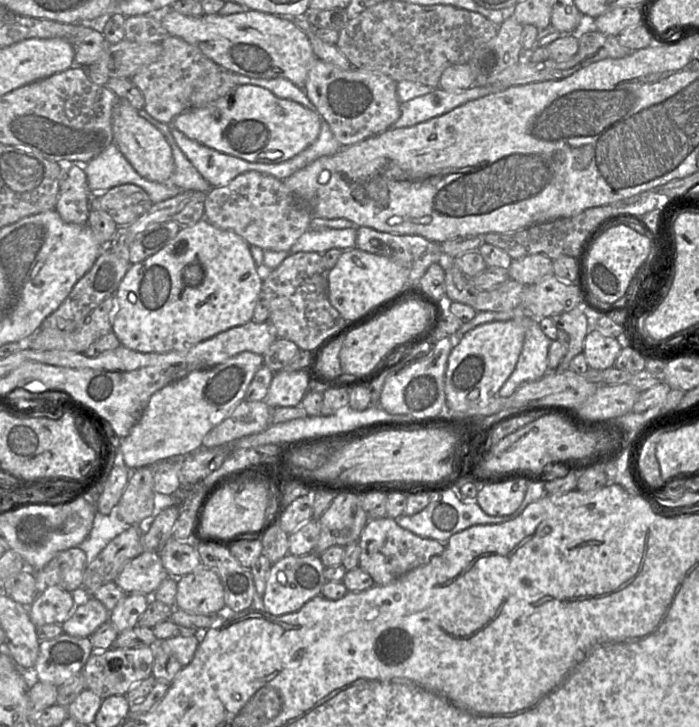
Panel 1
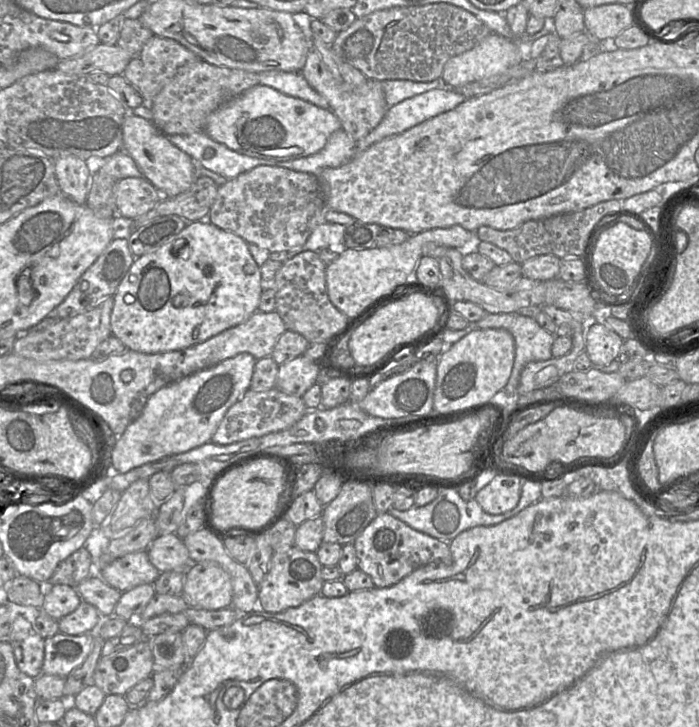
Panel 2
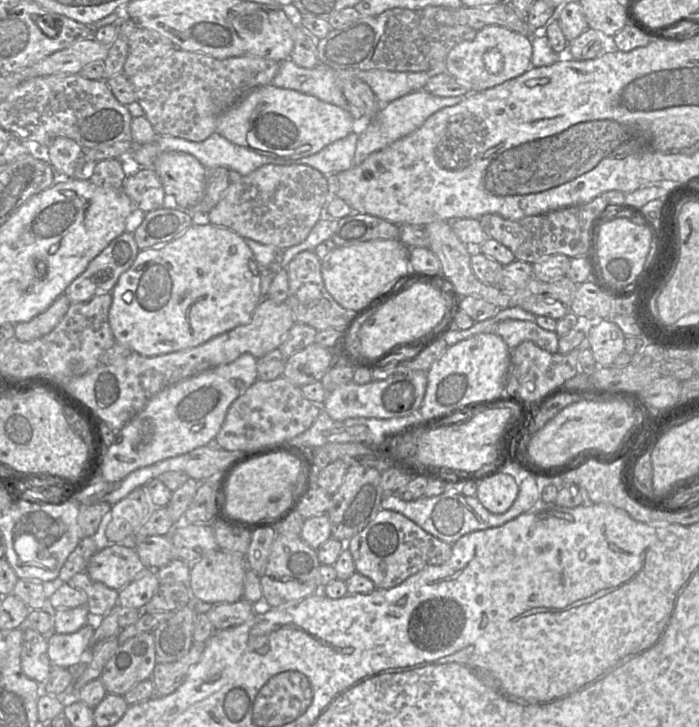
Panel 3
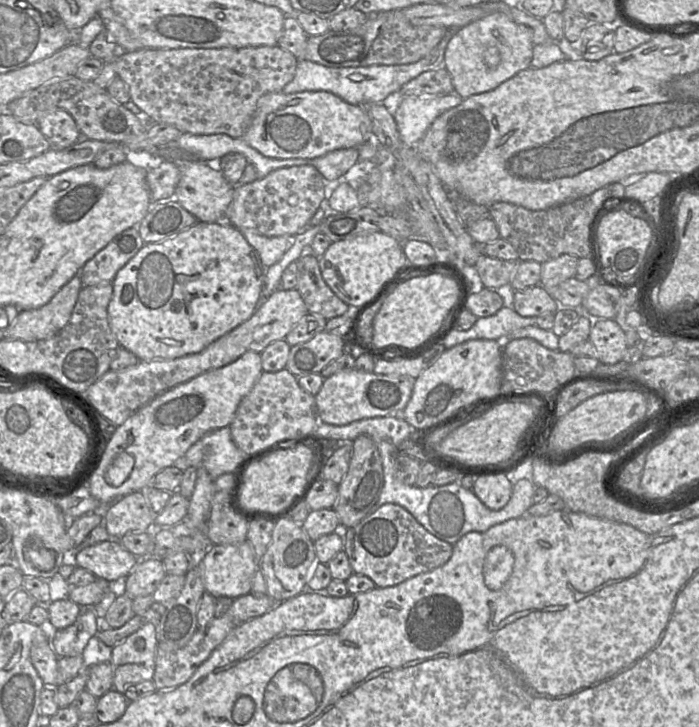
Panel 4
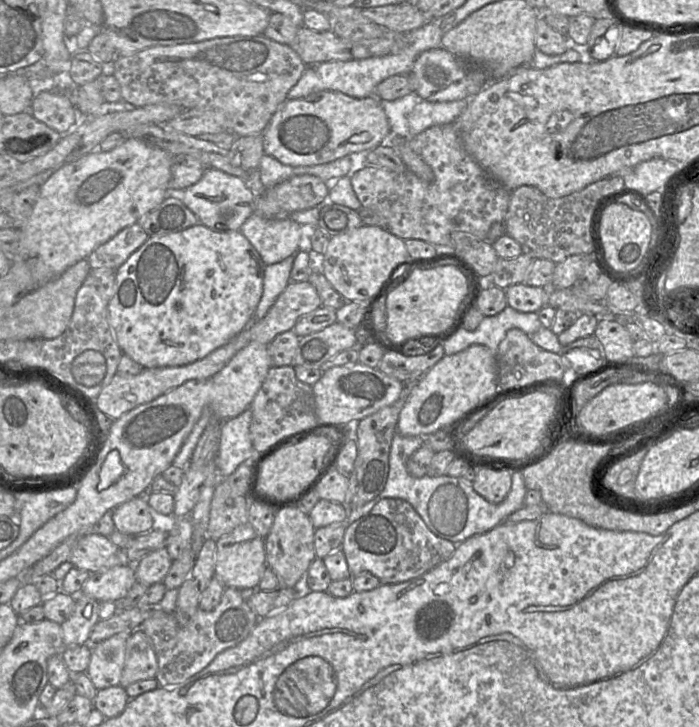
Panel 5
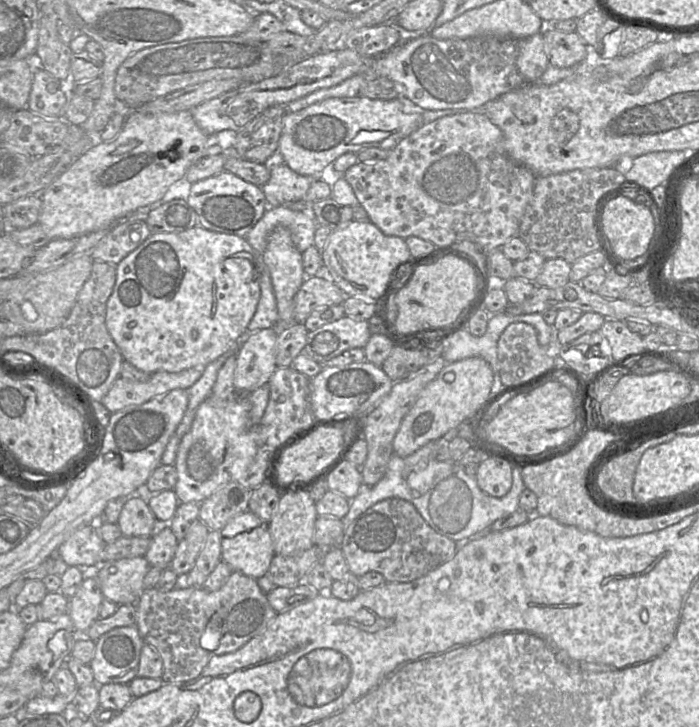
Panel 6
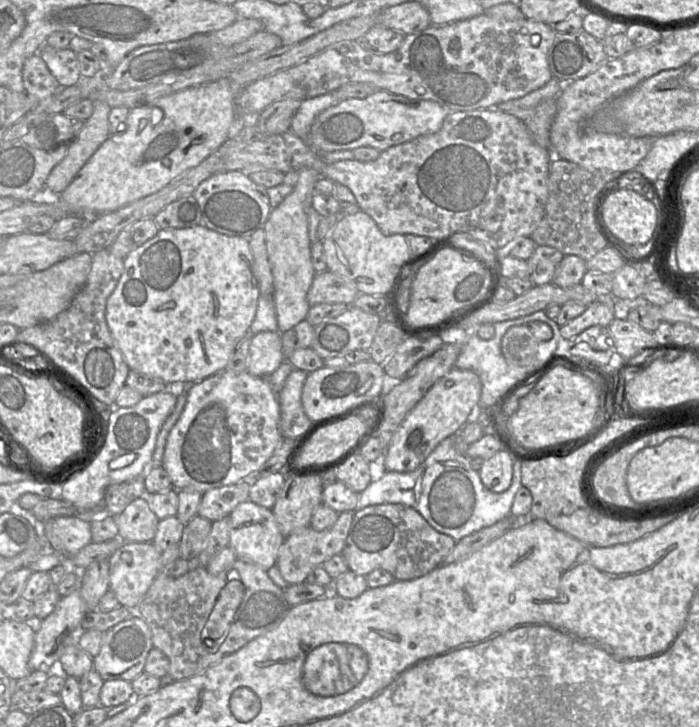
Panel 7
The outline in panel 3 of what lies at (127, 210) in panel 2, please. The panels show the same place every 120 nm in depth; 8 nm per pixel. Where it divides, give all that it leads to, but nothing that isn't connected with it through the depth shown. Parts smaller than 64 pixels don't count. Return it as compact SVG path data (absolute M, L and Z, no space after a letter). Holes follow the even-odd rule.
M153 167L144 168L137 174L126 177L122 189L134 207L145 213L164 207L164 188Z

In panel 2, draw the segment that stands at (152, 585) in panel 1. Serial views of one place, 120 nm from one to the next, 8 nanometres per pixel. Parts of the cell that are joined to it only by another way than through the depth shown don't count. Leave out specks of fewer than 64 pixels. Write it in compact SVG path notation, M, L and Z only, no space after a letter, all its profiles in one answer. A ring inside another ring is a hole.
M147 550L129 553L117 558L100 570L100 576L111 587L121 593L129 591L143 584L154 584L160 572L150 562Z

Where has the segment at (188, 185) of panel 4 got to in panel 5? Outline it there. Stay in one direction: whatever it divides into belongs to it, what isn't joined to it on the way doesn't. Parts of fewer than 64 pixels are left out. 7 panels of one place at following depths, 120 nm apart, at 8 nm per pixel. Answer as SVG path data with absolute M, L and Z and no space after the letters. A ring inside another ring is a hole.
M207 168L197 183L185 189L182 200L198 218L199 224L214 231L239 231L255 213L255 201L256 196L244 179L215 168Z

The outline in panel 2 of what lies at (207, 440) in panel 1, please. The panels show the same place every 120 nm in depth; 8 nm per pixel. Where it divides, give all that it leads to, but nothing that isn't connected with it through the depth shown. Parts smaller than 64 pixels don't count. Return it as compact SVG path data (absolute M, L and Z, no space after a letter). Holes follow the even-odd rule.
M276 387L264 392L248 389L241 399L227 410L211 441L219 445L228 445L285 430L298 422L306 411L307 407L302 397L286 394Z

